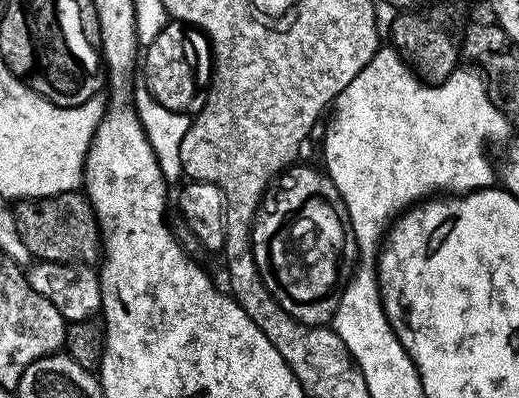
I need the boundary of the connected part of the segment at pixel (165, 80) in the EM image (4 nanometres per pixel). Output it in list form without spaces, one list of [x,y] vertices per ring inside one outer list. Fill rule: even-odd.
[[[176,20],[166,22],[163,32],[155,36],[151,45],[143,50],[143,70],[145,66],[145,86],[148,97],[154,98],[163,108],[171,108],[171,112],[192,115],[198,107],[207,104],[209,88],[213,85],[213,51],[208,38],[204,37],[196,26]]]

